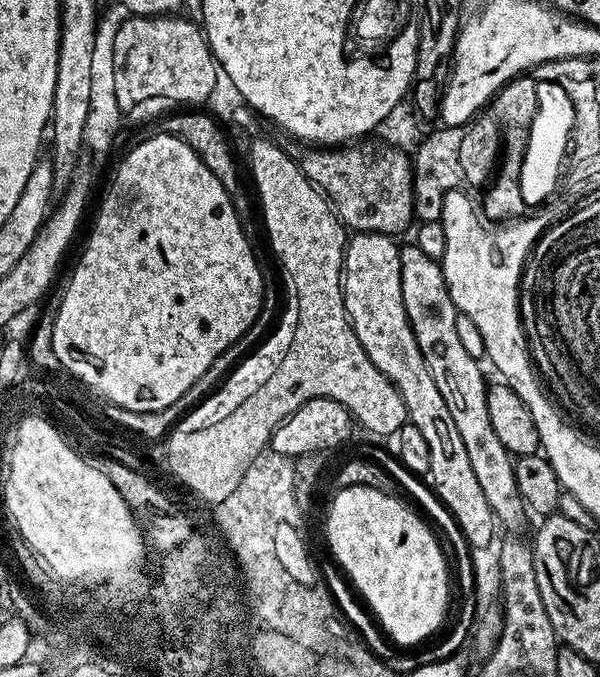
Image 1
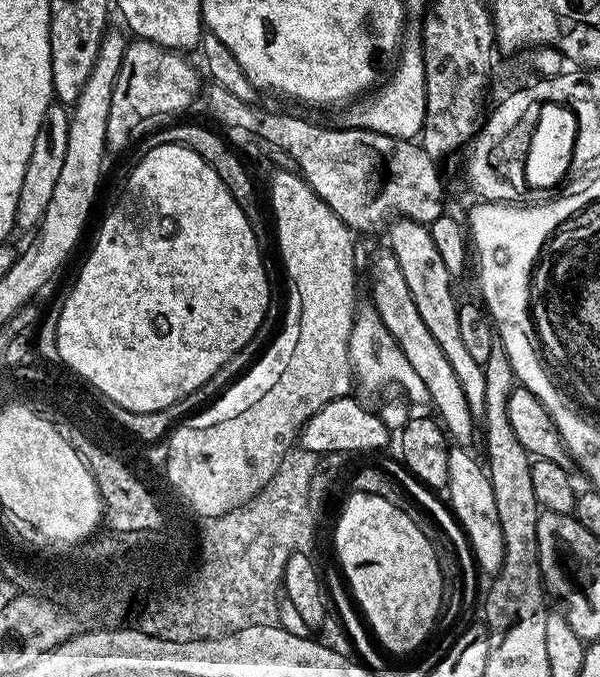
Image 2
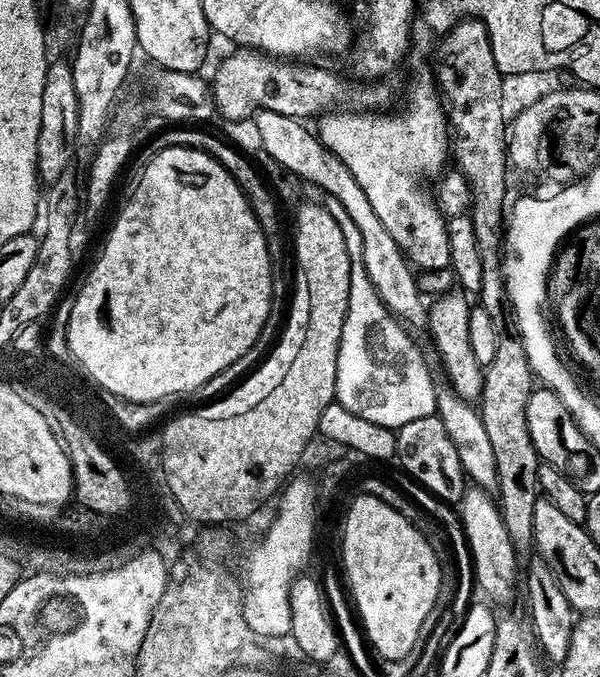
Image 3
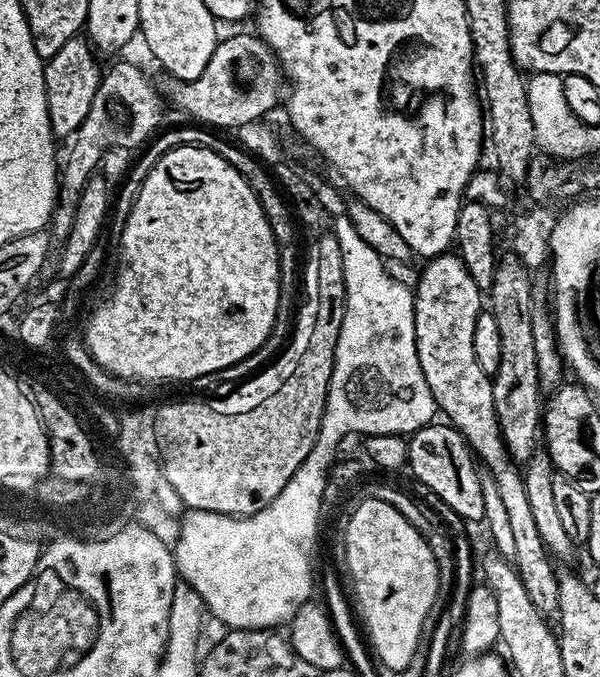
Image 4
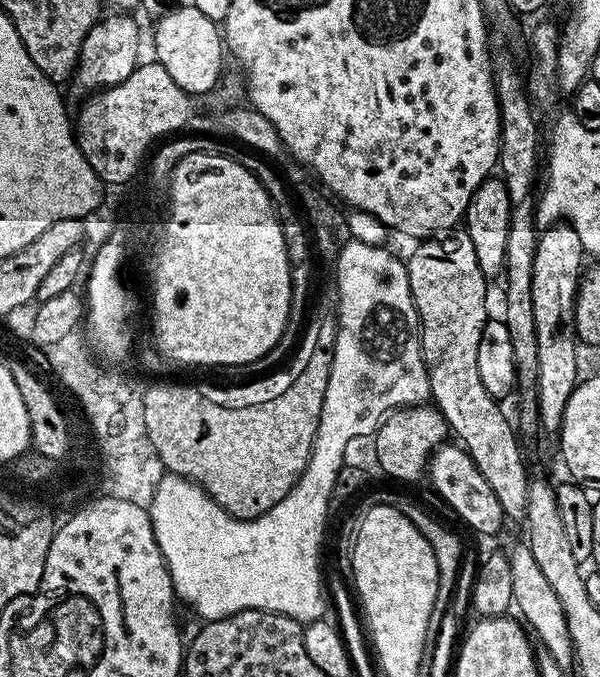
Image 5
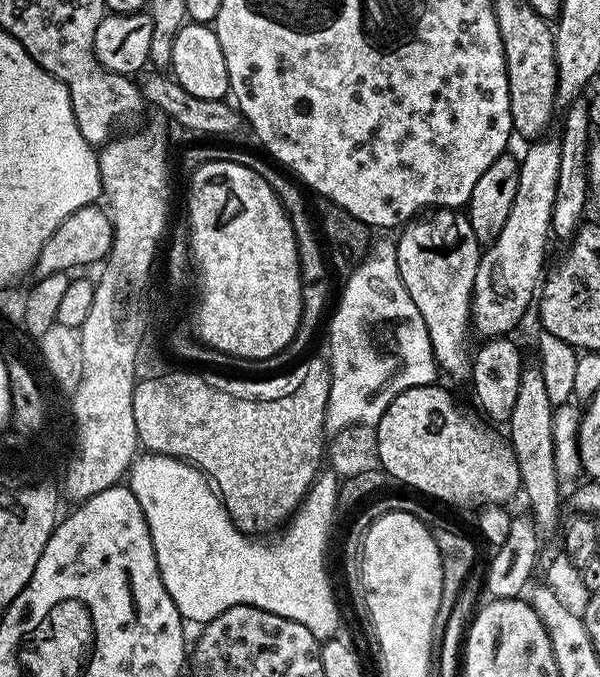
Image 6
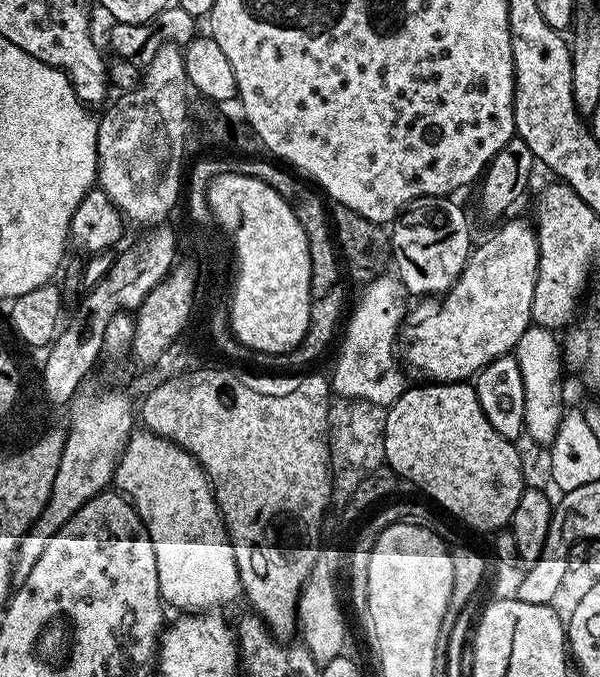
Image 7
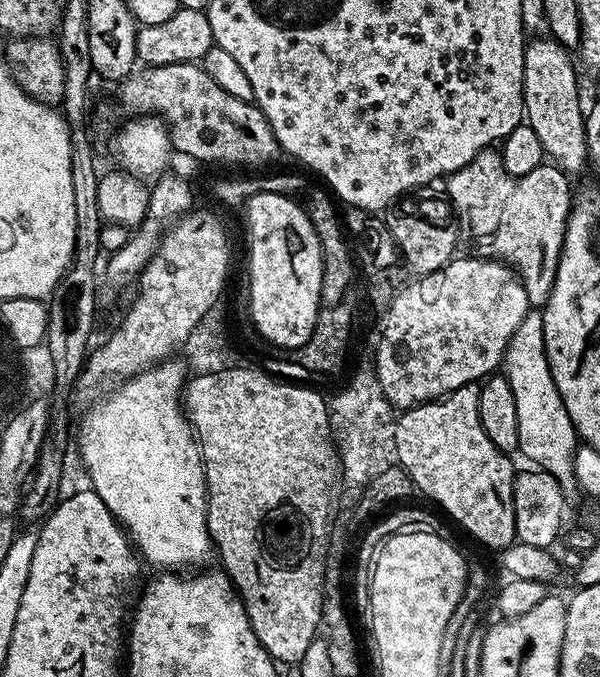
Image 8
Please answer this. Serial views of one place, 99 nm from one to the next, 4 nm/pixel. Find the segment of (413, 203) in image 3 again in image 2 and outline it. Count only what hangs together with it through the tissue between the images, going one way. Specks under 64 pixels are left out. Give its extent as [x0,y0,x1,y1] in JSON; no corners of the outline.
[387,218,486,417]

